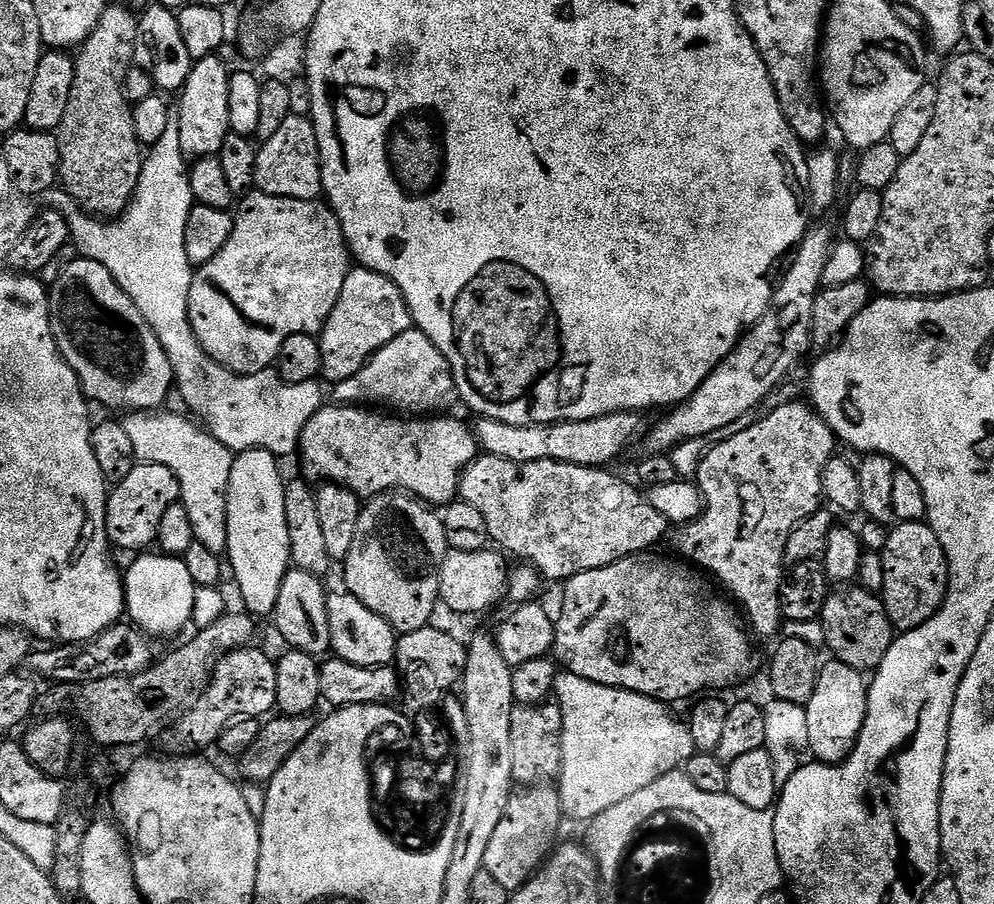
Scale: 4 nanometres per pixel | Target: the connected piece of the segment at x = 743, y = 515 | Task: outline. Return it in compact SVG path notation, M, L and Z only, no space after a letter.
M803 403L780 404L757 424L749 428L741 427L733 431L730 438L709 448L694 477L704 496L704 510L697 520L677 527L676 537L675 532L671 537L676 547L675 555L691 562L719 587L721 584L729 592L727 595L742 609L747 627L757 637L774 635L780 624L782 628L780 581L786 575L784 542L806 518L821 511L824 495L822 470L826 470L826 462L832 460L838 448L837 438L830 426L817 414L811 403Z

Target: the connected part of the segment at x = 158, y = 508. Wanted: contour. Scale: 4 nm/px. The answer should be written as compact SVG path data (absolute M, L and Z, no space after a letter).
M137 463L134 470L130 470L130 474L126 474L126 478L122 478L122 482L118 482L108 493L108 505L106 506L106 534L108 535L108 543L113 549L125 548L132 554L140 554L145 550L151 549L156 543L156 535L158 534L158 522L162 522L162 514L166 514L166 510L172 504L177 503L180 499L180 487L178 486L178 478L174 478L174 474L166 466L161 464L145 464Z

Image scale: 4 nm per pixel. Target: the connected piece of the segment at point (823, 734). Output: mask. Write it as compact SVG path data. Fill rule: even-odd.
M835 658L821 663L818 682L814 686L814 694L810 694L807 705L804 708L806 714L806 734L808 735L807 751L812 752L811 759L822 764L843 764L844 759L854 750L854 746L860 737L862 726L868 717L868 686L869 681L865 673L856 668L846 666L846 662Z

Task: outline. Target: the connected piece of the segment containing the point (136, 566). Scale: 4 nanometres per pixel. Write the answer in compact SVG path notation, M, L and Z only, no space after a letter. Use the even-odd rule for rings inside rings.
M160 552L142 554L133 560L136 561L124 574L125 607L131 623L156 640L187 629L192 621L197 586L184 560Z

